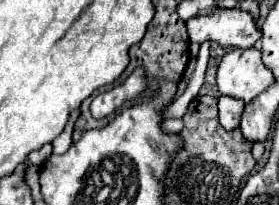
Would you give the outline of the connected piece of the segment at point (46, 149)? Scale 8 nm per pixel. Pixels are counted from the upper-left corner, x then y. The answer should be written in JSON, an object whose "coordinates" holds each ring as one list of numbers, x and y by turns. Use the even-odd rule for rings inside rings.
{"coordinates":[[52,144,42,146,40,150,36,150,36,152,32,152,32,154,28,156,28,162,30,162,30,164,36,164,36,166,42,166,42,164,50,158,50,154,52,154]]}

